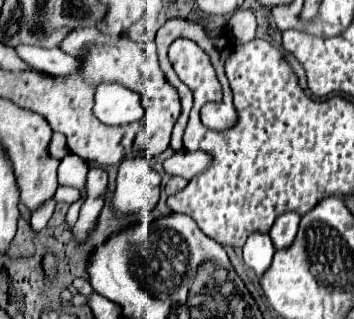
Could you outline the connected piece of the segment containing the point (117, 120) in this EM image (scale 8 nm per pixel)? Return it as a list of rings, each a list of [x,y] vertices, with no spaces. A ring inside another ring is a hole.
[[[117,83],[99,85],[93,113],[107,125],[127,125],[143,117],[141,97]]]

